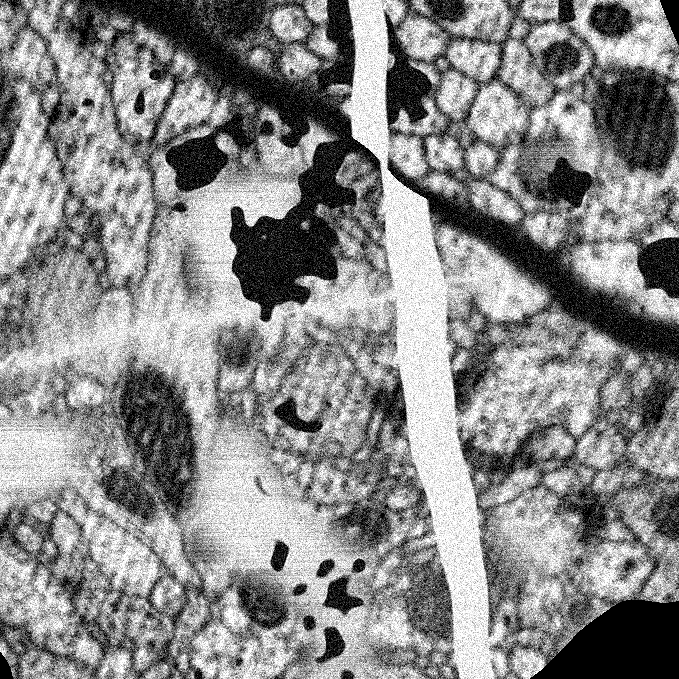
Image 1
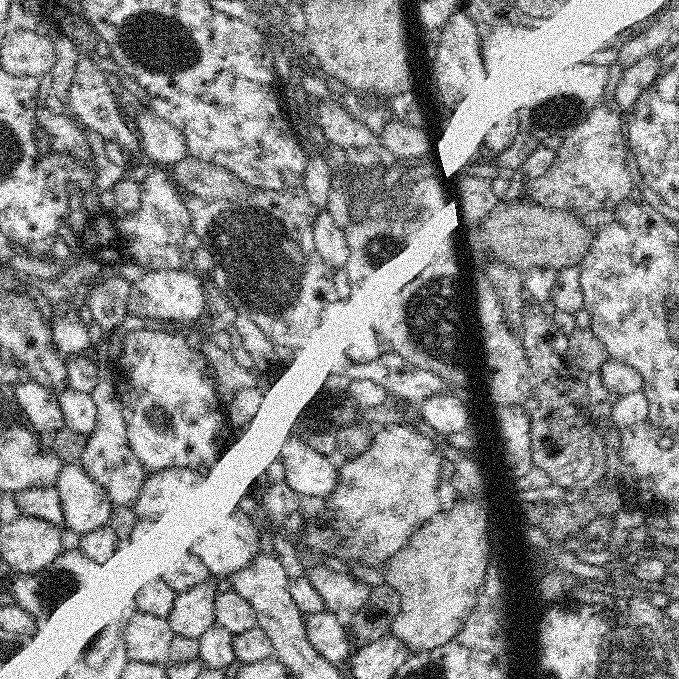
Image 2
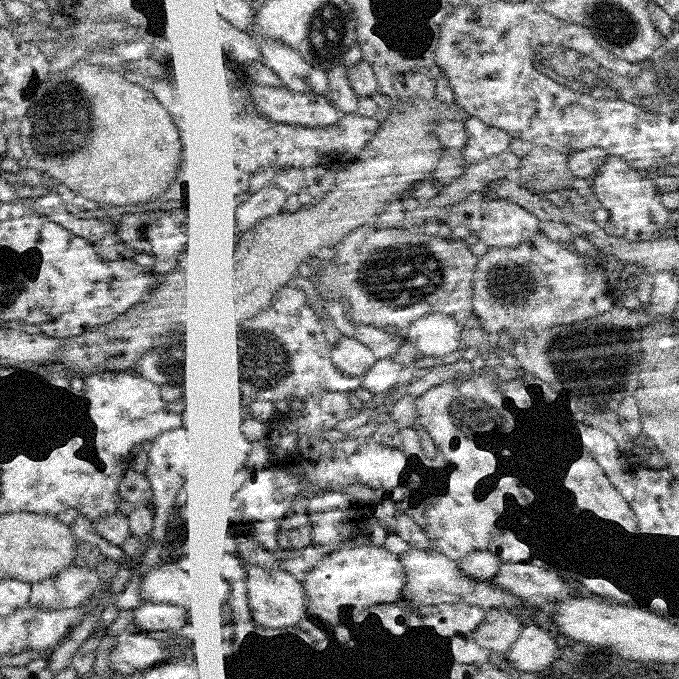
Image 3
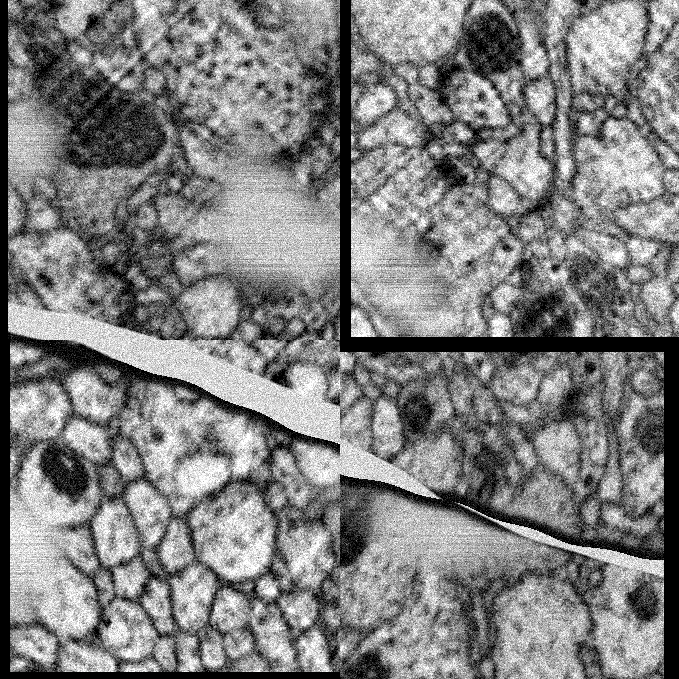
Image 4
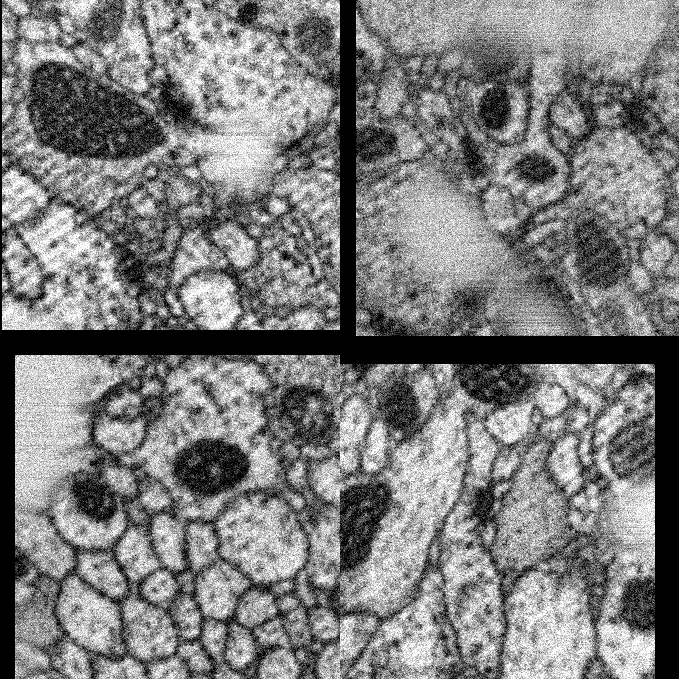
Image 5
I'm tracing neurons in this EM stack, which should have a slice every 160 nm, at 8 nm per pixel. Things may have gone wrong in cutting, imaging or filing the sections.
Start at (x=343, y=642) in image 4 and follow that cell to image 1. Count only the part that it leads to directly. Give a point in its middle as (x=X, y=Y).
(x=191, y=102)

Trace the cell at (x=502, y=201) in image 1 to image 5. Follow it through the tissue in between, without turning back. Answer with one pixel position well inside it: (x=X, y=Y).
(x=116, y=436)

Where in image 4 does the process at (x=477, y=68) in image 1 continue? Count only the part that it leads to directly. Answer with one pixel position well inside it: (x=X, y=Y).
(x=78, y=543)

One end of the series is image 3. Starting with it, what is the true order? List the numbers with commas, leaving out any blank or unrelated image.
3, 2, 4, 5, 1

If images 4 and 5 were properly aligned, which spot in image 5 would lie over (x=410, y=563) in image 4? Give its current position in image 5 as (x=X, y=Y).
(x=403, y=578)

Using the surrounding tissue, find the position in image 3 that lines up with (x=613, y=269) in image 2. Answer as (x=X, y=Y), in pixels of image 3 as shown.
(x=508, y=80)

